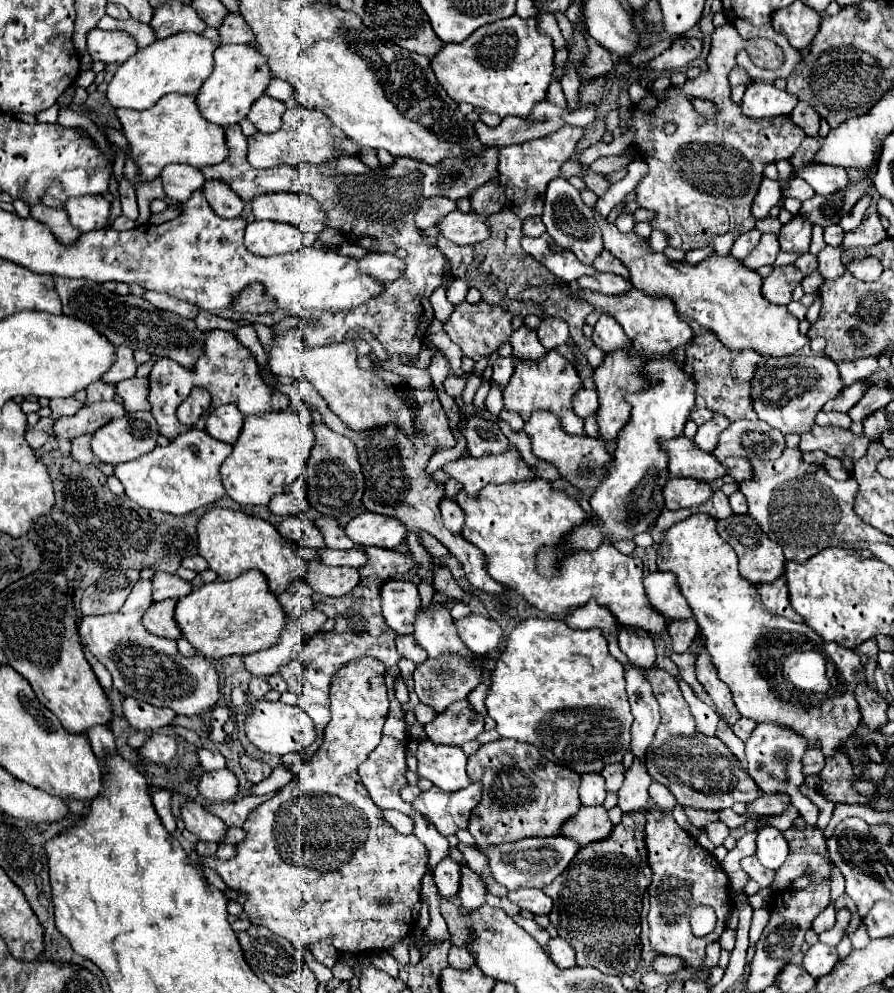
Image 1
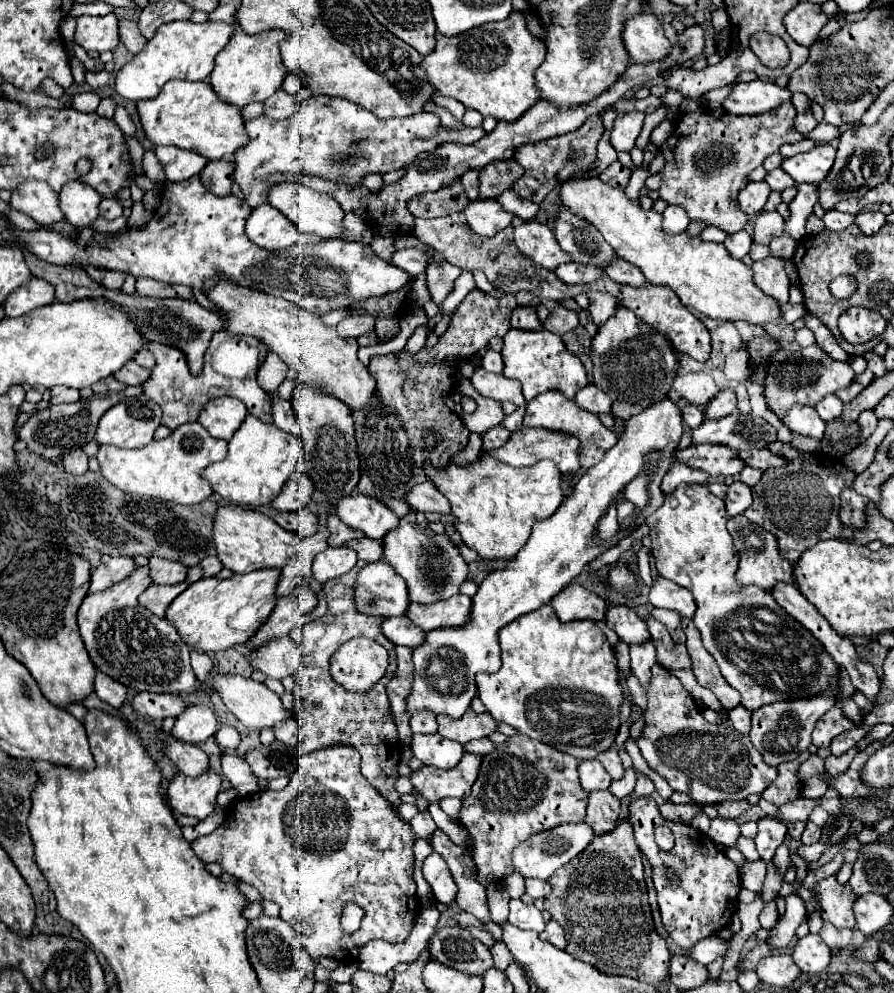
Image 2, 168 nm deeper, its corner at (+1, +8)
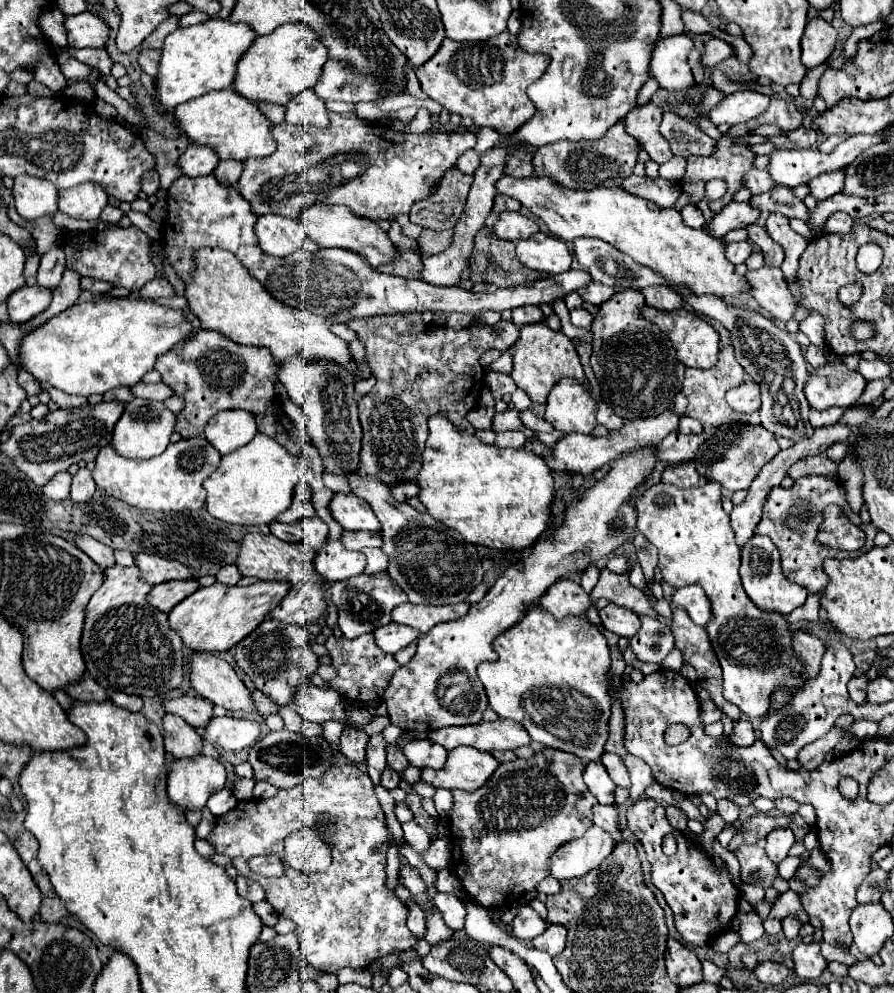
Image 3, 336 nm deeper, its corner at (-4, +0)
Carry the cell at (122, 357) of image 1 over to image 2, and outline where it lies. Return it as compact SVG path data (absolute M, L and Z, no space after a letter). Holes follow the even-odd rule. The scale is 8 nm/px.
M128 360L116 374L112 374L118 382L122 382L122 384L134 384L134 386L140 386L140 382L146 382L146 378L148 378L148 374L150 374L150 370L148 368L142 368L142 366L138 366L134 360Z

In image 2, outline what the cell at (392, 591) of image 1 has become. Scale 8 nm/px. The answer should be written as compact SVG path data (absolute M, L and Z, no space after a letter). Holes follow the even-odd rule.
M372 562L364 566L356 578L356 606L370 616L406 616L410 600L406 582L394 574L394 568L386 562Z

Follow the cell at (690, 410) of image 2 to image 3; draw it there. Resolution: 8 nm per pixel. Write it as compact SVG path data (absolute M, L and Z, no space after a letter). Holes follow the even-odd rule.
M683 416L681 422L679 422L679 432L681 434L701 434L703 432L703 426L701 426L699 420L689 418L689 416Z

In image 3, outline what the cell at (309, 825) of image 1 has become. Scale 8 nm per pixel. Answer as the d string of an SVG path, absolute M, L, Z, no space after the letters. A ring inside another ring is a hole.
M347 764L347 766L331 766L331 770L329 770L323 778L307 778L305 782L301 782L301 784L297 784L297 786L293 786L293 788L279 790L273 798L267 798L267 800L257 800L257 798L253 798L253 800L247 800L247 802L239 802L235 810L227 812L225 816L217 816L217 818L215 818L213 830L211 830L211 834L207 836L207 840L217 848L219 854L225 854L225 856L229 856L229 858L233 860L233 866L237 868L239 876L251 878L251 880L255 880L255 882L259 882L259 884L263 886L263 890L265 890L265 900L275 908L275 912L277 912L279 916L285 916L285 918L289 918L289 920L295 922L297 934L299 934L299 950L303 952L307 964L311 964L317 972L333 972L333 974L335 974L337 970L341 970L341 968L345 968L345 966L351 966L351 968L369 968L369 964L375 962L377 958L381 958L381 956L385 956L385 954L389 954L389 952L393 952L393 950L409 950L409 948L417 942L415 936L409 932L409 928L407 928L407 924L405 924L407 914L409 914L407 908L405 908L403 902L401 902L393 892L389 892L389 888L387 888L387 874L385 874L385 852L387 852L387 848L389 848L389 844L387 844L387 832L389 832L389 830L387 830L385 814L383 814L383 810L381 810L381 804L379 804L375 792L373 792L373 782L371 782L371 778L369 778L365 772L361 772L359 768ZM303 826L317 828L319 834L333 846L333 864L331 864L327 870L323 870L323 872L299 872L299 870L295 870L295 868L291 868L291 866L285 866L285 874L279 876L279 878L265 878L265 876L259 876L259 874L247 870L247 860L253 858L253 856L259 856L259 854L277 854L277 856L283 860L283 840L285 840L285 836L291 834L291 832L295 832L295 830L299 830L299 828L303 828Z

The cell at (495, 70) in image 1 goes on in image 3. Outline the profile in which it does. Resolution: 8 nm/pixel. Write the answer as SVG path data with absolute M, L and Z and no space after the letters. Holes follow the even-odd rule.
M505 30L487 42L455 42L445 38L441 48L423 66L415 68L421 90L439 102L443 110L467 116L475 126L495 128L501 136L511 136L523 122L535 114L535 104L527 96L527 86L539 80L547 70L545 54L519 50L517 38Z

